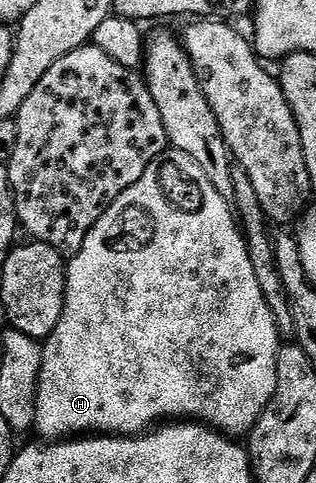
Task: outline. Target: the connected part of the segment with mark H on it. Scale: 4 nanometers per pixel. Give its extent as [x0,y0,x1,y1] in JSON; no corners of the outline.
[33,148,280,440]

